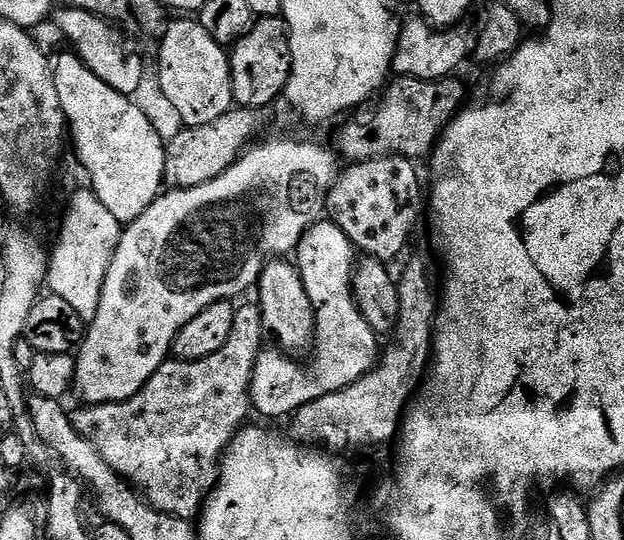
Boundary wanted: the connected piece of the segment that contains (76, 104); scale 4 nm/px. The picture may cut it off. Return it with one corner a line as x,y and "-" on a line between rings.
70,56
56,60
53,65
57,99
61,99
70,140
75,140
75,153
91,176
89,188
117,215
119,222
130,223
152,205
164,188
164,138
159,138
146,111
134,105
128,94
119,93
102,81
78,56

